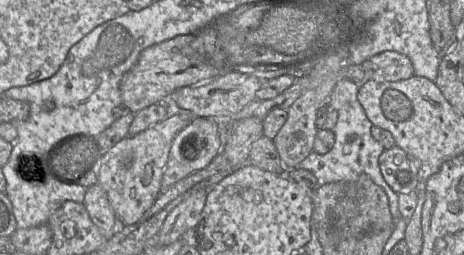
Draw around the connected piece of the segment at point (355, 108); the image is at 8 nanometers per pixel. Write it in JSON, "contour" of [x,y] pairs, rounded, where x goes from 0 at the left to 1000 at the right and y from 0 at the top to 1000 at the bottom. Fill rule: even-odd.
{"contour":[[[735,310],[724,325],[705,404],[728,439],[728,475],[718,506],[722,525],[720,573],[703,604],[685,604],[672,592],[634,663],[659,663],[675,678],[683,702],[685,733],[713,714],[752,714],[767,702],[776,682],[791,682],[832,757],[843,843],[849,867],[856,867],[864,859],[858,757],[847,749],[832,718],[817,659],[817,616],[830,584],[802,533],[804,486],[791,463],[772,392],[772,353],[774,329],[750,310]]]}

